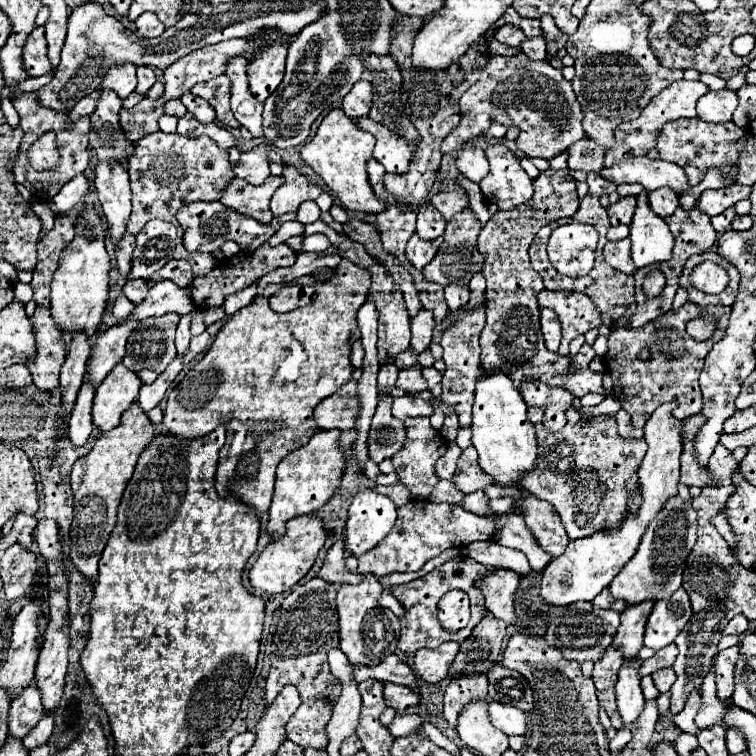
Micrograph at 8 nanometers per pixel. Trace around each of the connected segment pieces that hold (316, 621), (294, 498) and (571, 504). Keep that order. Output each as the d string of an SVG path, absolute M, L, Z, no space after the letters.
M311 578L295 586L281 606L279 626L271 644L271 670L265 684L263 704L271 704L279 696L285 684L299 688L301 706L287 722L287 738L301 748L327 748L329 738L325 726L331 720L331 710L341 694L339 680L329 672L327 650L339 646L339 624L337 624L337 606L335 606L335 586Z
M319 430L311 436L311 440L299 450L287 454L277 466L277 482L275 494L269 508L269 524L267 534L271 540L279 540L285 534L285 524L289 518L297 514L311 514L325 506L335 490L341 484L341 476L345 472L345 454L339 446L337 430Z
M531 406L527 410L527 414L531 416L531 424L536 428L538 458L537 468L523 478L521 486L529 494L553 504L561 516L567 536L571 540L579 540L585 536L593 536L593 532L611 532L613 528L617 528L617 524L621 524L621 520L625 520L625 512L627 512L625 482L629 480L629 476L633 472L637 472L637 468L647 452L647 444L643 438L629 440L629 438L619 436L615 420L611 416L595 416L591 420L583 420L579 416L579 412L575 412L573 408L569 408L567 412L569 412L569 416L567 416L565 428L559 432L550 433L541 428L544 410L535 408L535 406Z

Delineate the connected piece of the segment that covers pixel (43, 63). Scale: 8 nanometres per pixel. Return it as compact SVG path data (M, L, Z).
M43 26L35 28L29 34L29 38L23 46L23 64L25 64L25 70L29 72L31 78L43 76L53 70L53 66L49 64L49 58L47 58L47 42L45 42L45 28Z

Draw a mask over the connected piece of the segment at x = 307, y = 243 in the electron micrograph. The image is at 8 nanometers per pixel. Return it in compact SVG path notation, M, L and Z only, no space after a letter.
M313 234L313 236L305 236L303 238L303 248L301 248L301 252L305 250L305 252L323 252L325 248L329 248L331 246L331 242L329 242L329 238L327 236L323 236L323 234Z

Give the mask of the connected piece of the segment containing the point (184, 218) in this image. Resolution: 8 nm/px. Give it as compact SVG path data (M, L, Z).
M193 202L185 204L181 212L177 212L177 222L183 228L183 246L189 252L215 252L219 250L227 240L233 240L241 246L241 250L253 252L261 244L265 244L285 220L295 220L295 214L285 214L281 218L273 218L271 224L259 224L257 220L249 216L241 216L233 212L231 208L225 208L221 202Z

